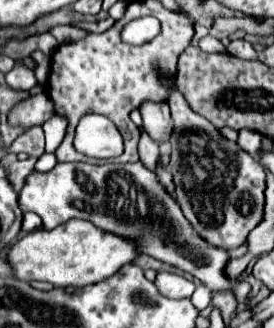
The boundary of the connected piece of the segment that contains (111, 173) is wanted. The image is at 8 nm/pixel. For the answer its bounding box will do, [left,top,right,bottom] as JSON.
[18,161,250,309]

